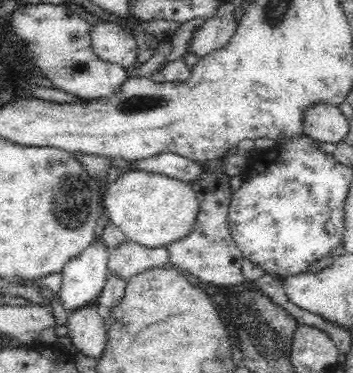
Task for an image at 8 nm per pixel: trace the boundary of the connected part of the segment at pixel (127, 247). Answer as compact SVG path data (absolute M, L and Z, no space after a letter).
M127 240L120 247L109 249L107 270L114 276L128 280L142 271L163 267L168 260L167 247L149 249Z

